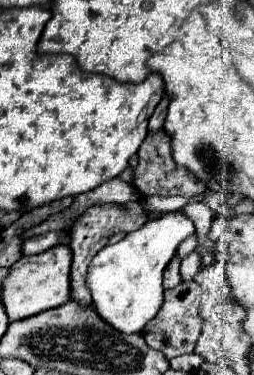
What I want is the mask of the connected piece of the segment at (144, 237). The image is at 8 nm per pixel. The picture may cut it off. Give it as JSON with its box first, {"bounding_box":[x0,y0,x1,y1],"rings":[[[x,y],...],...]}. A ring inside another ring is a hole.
{"bounding_box":[86,211,194,335],"rings":[[[180,211],[176,213],[164,213],[160,219],[146,221],[144,227],[140,227],[134,233],[128,233],[126,239],[122,239],[116,245],[106,245],[90,263],[88,275],[86,275],[86,287],[92,293],[92,307],[100,315],[102,321],[112,325],[116,331],[132,335],[140,333],[150,319],[156,317],[156,313],[162,307],[162,271],[170,263],[170,259],[176,255],[176,247],[186,239],[194,235],[194,223]]]}

